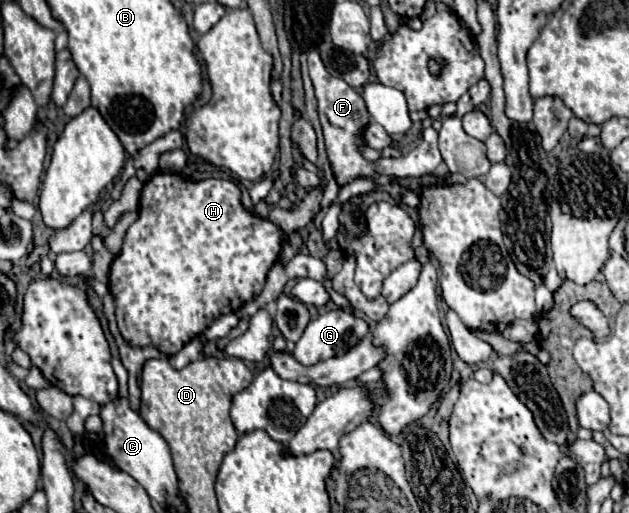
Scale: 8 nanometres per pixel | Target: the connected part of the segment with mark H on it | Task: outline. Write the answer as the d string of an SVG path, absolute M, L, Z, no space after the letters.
M157 170L143 184L139 218L129 226L121 252L109 270L109 290L115 298L121 336L131 346L153 346L165 356L177 354L213 320L227 312L237 312L261 294L267 272L281 256L281 238L283 232L277 224L243 208L241 190L235 182L223 178L193 182L177 172Z

